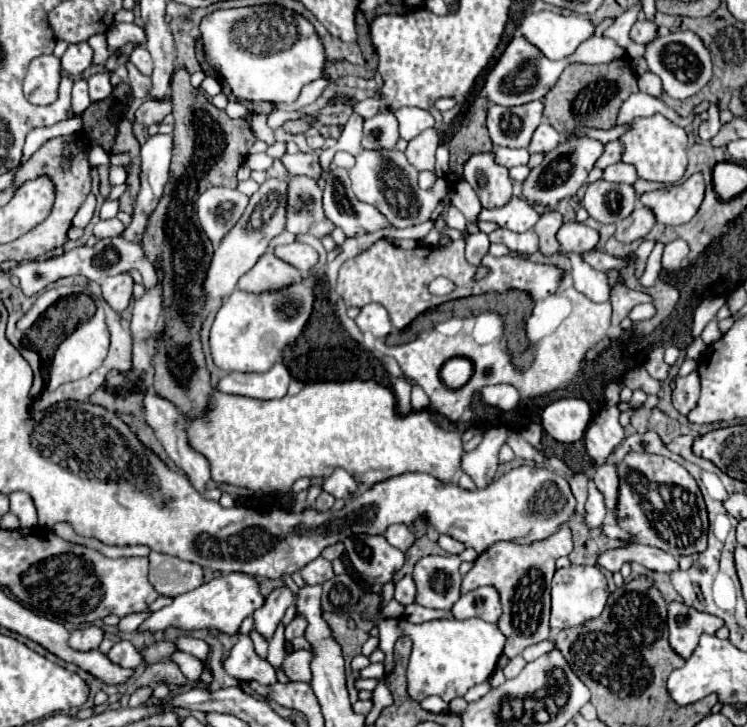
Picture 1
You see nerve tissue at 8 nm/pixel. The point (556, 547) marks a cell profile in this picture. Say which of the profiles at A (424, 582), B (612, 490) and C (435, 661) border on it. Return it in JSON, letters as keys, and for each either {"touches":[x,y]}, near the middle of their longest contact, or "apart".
{"A":{"touches":[461,584]},"B":"apart","C":{"touches":[503,634]}}

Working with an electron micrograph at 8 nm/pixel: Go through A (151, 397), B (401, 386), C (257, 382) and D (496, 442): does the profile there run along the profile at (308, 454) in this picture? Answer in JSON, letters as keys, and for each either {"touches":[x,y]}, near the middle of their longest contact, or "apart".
{"A":{"touches":[194,449]},"B":{"touches":[395,405]},"C":{"touches":[248,396]},"D":{"touches":[460,461]}}

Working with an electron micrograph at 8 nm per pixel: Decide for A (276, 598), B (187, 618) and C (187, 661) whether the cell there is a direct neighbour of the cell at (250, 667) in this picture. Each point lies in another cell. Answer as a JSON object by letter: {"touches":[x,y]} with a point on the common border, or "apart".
{"A":{"touches":[253,622]},"B":{"touches":[243,621]},"C":"apart"}

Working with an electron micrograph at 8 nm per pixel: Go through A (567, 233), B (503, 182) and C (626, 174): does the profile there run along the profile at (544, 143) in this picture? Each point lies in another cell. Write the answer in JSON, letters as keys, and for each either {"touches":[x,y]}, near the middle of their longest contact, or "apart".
{"A":"apart","B":"apart","C":"apart"}

